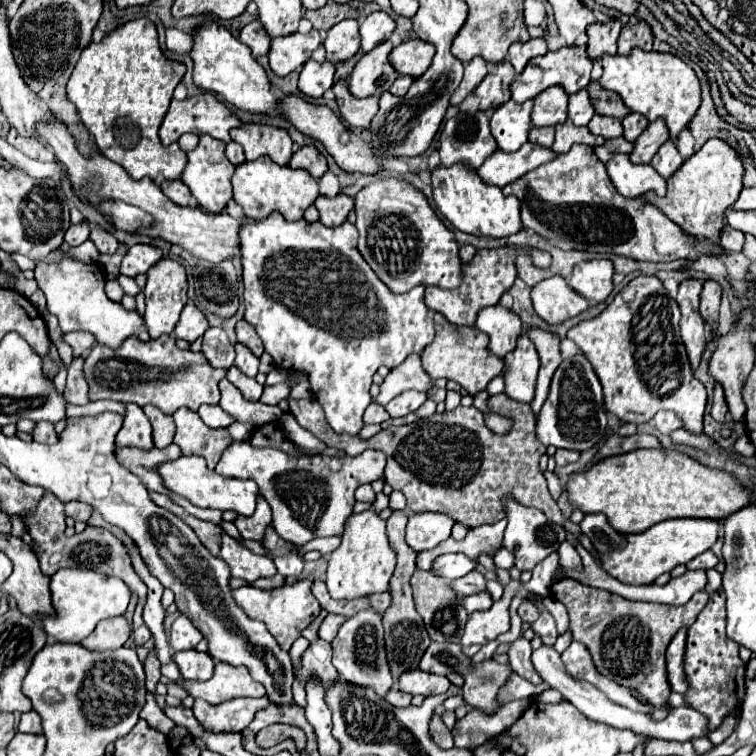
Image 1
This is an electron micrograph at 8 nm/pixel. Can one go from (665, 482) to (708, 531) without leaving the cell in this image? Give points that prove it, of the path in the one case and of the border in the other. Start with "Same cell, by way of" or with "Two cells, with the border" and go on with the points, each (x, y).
Two cells, with the border (626, 534), (643, 533), (650, 527), (656, 526), (656, 523), (675, 518), (708, 518), (717, 519), (722, 522)

